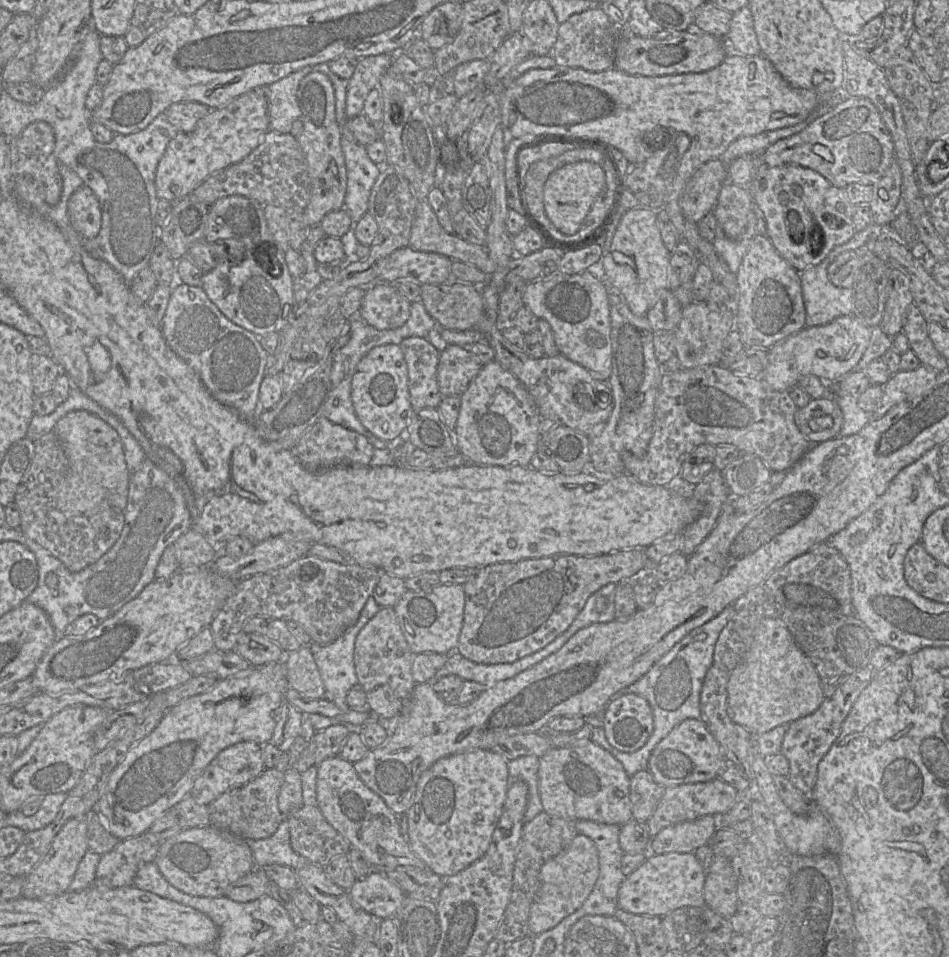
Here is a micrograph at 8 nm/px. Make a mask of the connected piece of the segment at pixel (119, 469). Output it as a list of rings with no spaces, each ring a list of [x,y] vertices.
[[[84,410],[67,413],[58,421],[54,431],[63,445],[68,461],[68,472],[57,497],[57,509],[68,517],[92,515],[104,507],[123,511],[127,505],[130,472],[118,433],[98,416]]]

